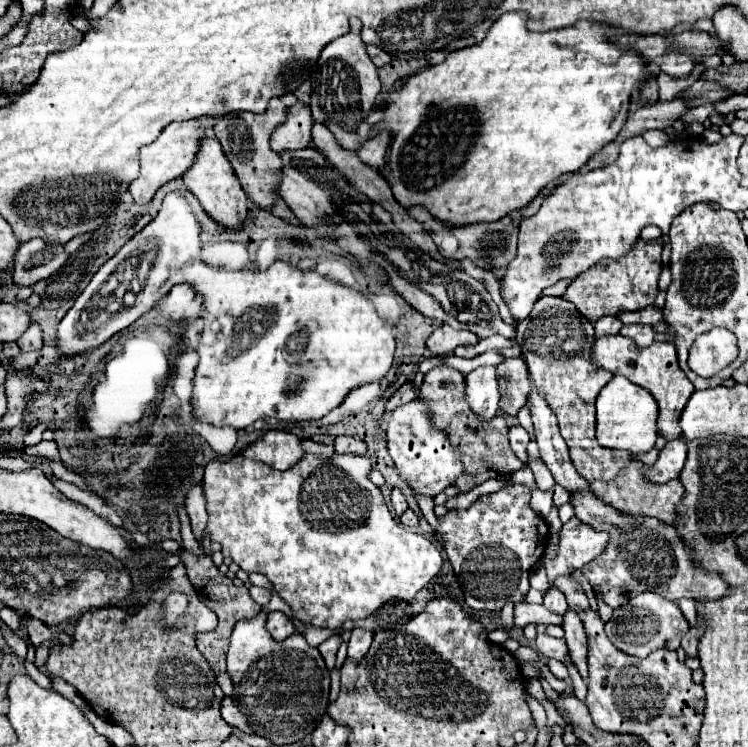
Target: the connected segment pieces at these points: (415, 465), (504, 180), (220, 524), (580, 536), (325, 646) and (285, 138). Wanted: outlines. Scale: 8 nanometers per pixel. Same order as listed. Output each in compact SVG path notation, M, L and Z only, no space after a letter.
M416 398L400 408L396 408L388 420L388 452L398 468L398 474L416 492L426 496L436 496L444 488L452 486L462 476L462 460L458 450L454 450L450 436L434 426L430 414L430 402Z
M506 12L502 18L498 18L492 28L488 30L486 38L474 46L460 48L452 54L446 56L444 62L430 66L414 76L408 78L408 82L400 88L400 92L392 92L388 106L384 110L384 120L388 122L388 130L392 134L390 140L390 170L388 170L388 184L394 192L394 198L402 206L412 206L412 204L422 204L430 210L430 214L440 220L448 222L452 226L462 226L462 224L474 224L474 222L494 222L506 214L510 214L516 208L522 208L530 204L530 200L538 194L542 186L548 182L556 180L562 174L576 172L580 170L590 156L602 150L604 144L608 144L612 138L618 136L620 128L624 126L628 118L628 106L630 106L630 96L636 88L642 88L648 78L648 60L636 52L634 48L618 46L610 40L610 32L614 28L608 24L598 24L598 22L588 22L580 20L570 28L554 30L554 32L530 32L528 30L528 18L522 12Z
M304 454L298 464L294 464L292 468L288 468L284 472L278 472L278 470L274 470L274 468L262 464L262 462L248 460L248 458L242 458L242 456L214 458L204 468L204 496L206 496L206 508L208 508L206 536L210 540L220 542L222 544L222 554L228 556L232 562L236 562L244 572L260 572L260 574L264 574L272 582L272 586L276 588L280 598L284 602L288 602L288 606L292 608L296 618L300 618L304 622L310 622L314 626L320 626L320 628L336 628L344 620L366 618L366 616L376 612L382 604L386 604L392 598L410 602L416 596L416 592L422 590L440 572L440 568L442 568L440 548L432 540L428 540L424 534L416 534L416 532L408 530L406 526L402 526L402 522L388 512L384 494L382 494L382 490L378 486L372 484L370 472L372 472L370 458L368 456L358 456L358 454L332 454L332 456Z
M570 518L560 530L560 542L556 554L544 560L548 572L548 584L554 586L554 580L566 576L570 568L582 568L598 554L604 552L608 544L608 534L598 532L592 526L584 526L578 518Z
M330 636L328 640L324 640L324 642L318 646L318 650L320 650L320 654L322 654L322 658L324 658L324 662L326 662L326 666L328 666L330 670L334 669L336 650L338 650L340 644L342 644L342 638L340 638L340 636Z
M296 100L296 104L288 108L286 122L282 122L282 126L278 126L278 130L274 130L270 138L272 150L282 152L282 150L308 148L312 140L310 138L312 122L314 120L312 120L308 104L302 104L300 100Z

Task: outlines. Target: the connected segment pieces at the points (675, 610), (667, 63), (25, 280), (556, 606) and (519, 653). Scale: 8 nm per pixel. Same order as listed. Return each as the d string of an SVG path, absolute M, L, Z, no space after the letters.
M654 592L638 594L628 604L618 608L614 614L616 616L606 622L608 638L618 644L618 650L638 658L646 658L646 654L658 648L678 650L682 636L688 632L688 622L682 616L680 608L672 600L666 600Z
M678 52L664 54L662 62L660 62L660 70L674 78L688 78L690 72L694 70L694 66L696 66L696 62L692 56L684 56Z
M40 238L24 242L14 256L12 282L16 286L34 286L38 280L52 276L66 260L62 246L52 246Z
M550 588L544 596L544 606L550 608L552 612L556 614L564 614L568 610L568 604L566 604L566 596L558 590L558 588Z
M520 646L516 651L513 652L513 655L520 664L539 660L538 655L527 646Z

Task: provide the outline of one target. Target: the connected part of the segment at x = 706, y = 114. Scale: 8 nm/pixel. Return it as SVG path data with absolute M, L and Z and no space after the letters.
M702 104L702 106L696 106L696 108L688 110L688 114L684 114L680 120L682 120L682 122L688 122L688 124L692 124L692 122L704 122L704 120L710 118L712 112L716 112L714 106Z

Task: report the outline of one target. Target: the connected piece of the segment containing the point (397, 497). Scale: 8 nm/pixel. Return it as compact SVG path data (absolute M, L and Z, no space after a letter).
M394 488L394 490L392 490L392 506L394 506L394 512L396 512L398 516L408 508L408 502L406 502L406 498L404 498L404 494L402 494L400 488Z

